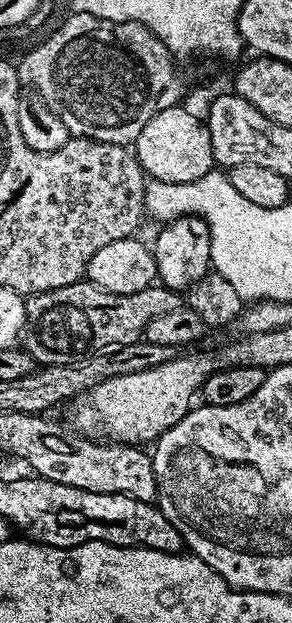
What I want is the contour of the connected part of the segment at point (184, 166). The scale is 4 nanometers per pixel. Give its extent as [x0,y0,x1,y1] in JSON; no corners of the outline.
[134,104,215,184]

